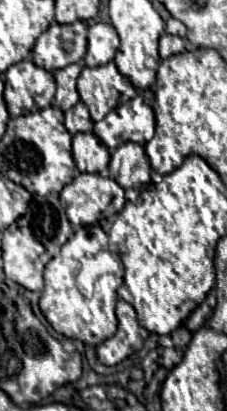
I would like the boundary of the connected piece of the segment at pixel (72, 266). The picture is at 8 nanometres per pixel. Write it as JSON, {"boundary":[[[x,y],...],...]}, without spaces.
{"boundary":[[[86,227],[80,229],[64,247],[62,251],[46,265],[44,269],[44,289],[40,295],[40,309],[46,317],[46,321],[54,327],[56,333],[62,333],[70,339],[78,339],[86,345],[100,345],[116,331],[116,291],[112,297],[106,297],[104,293],[96,293],[92,299],[84,297],[76,287],[76,273],[80,271],[80,257],[94,257],[98,251],[108,249],[108,237],[100,227]]]}

